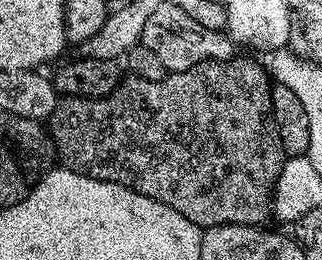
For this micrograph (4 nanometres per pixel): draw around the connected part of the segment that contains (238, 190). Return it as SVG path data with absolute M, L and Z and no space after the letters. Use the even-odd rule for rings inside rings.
M231 59L227 61L211 61L209 63L201 63L196 65L192 69L187 71L175 71L173 73L167 74L165 79L160 81L148 81L147 79L141 79L135 75L130 75L129 77L123 78L122 82L118 84L117 89L110 94L101 97L66 97L59 102L58 107L52 112L48 120L48 130L51 139L54 140L54 150L56 152L57 158L60 160L61 166L63 168L75 171L78 175L90 175L94 179L99 179L100 181L108 181L109 183L122 183L125 187L131 187L136 193L144 193L144 197L149 199L155 199L160 201L164 205L168 205L172 209L176 209L176 213L180 213L184 217L188 217L188 221L192 221L200 228L208 227L218 227L221 223L245 223L247 225L262 225L265 224L265 219L268 220L272 215L272 192L274 189L274 183L278 180L278 174L282 168L284 162L284 152L282 149L282 142L278 136L278 126L274 120L274 113L271 106L271 88L272 81L268 76L267 70L262 66L262 68L256 64L252 63L246 59Z

